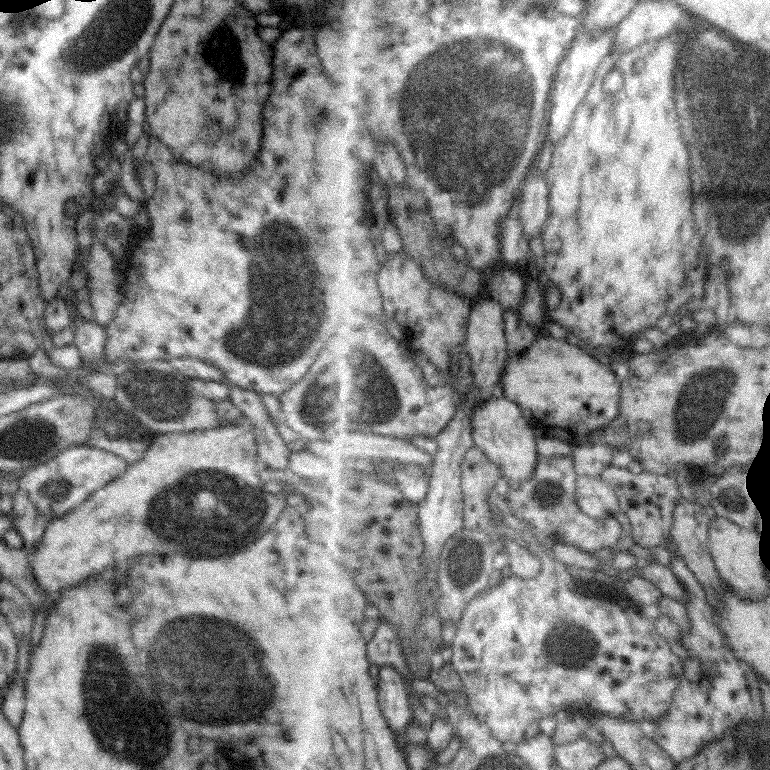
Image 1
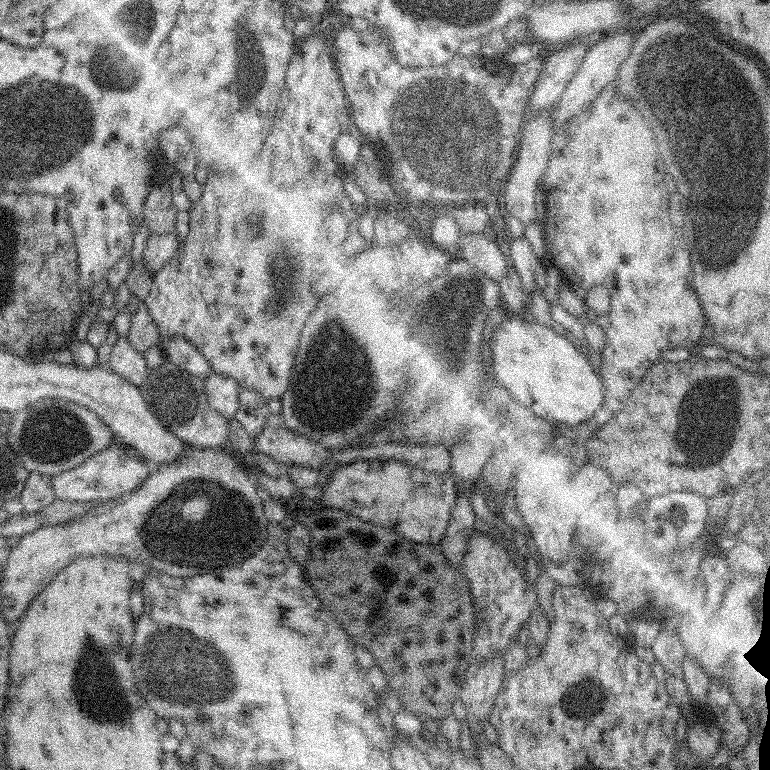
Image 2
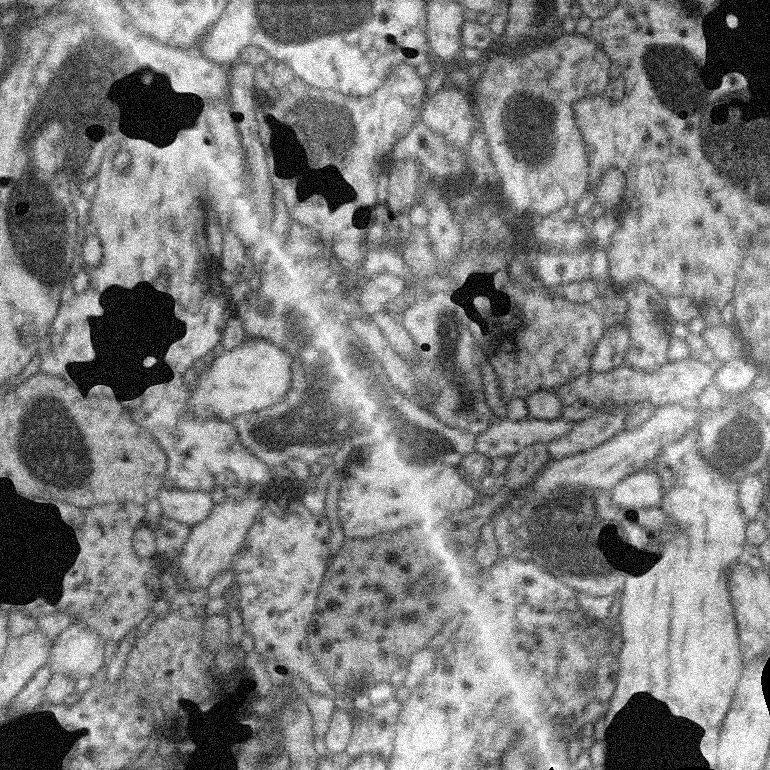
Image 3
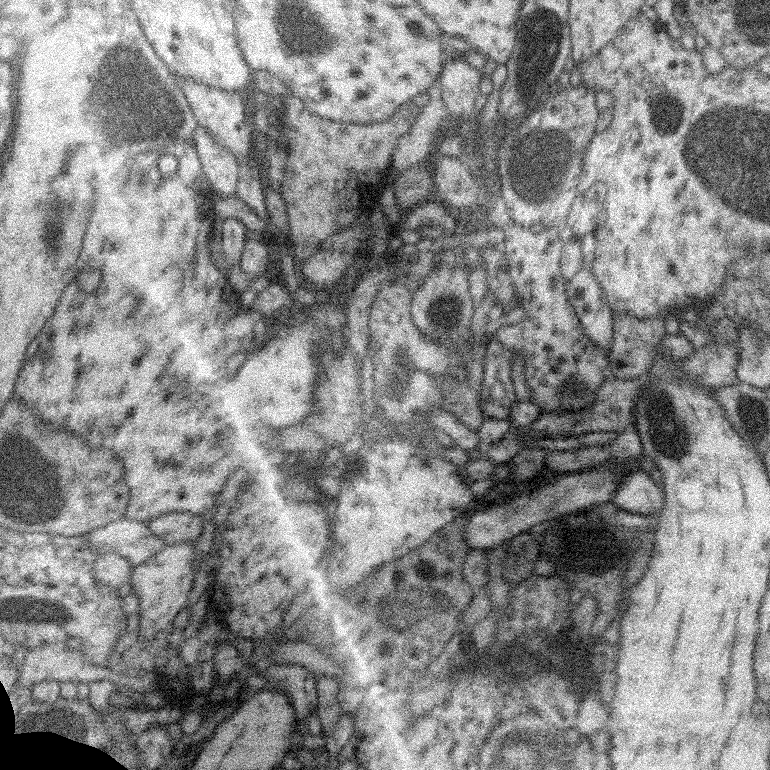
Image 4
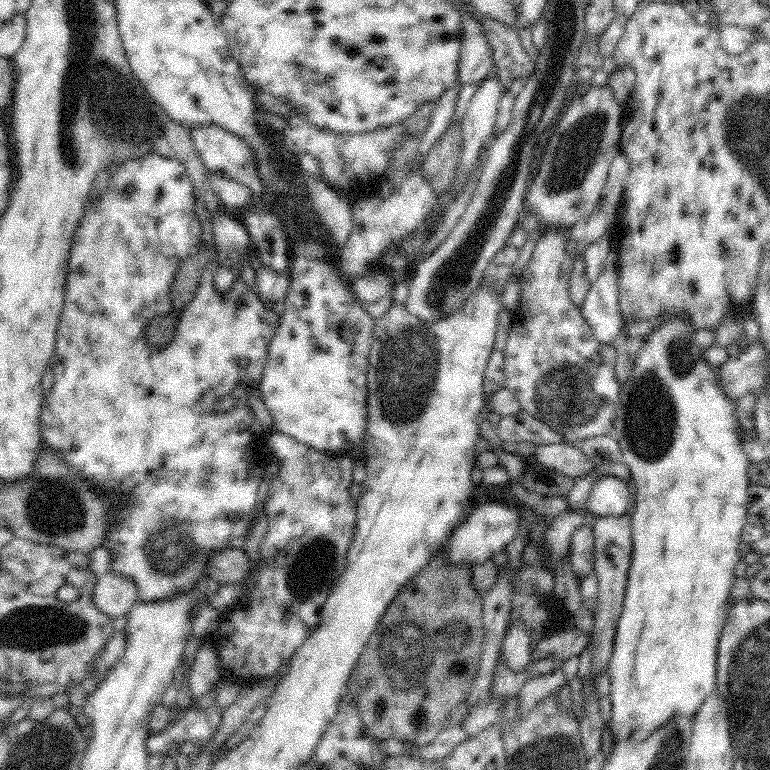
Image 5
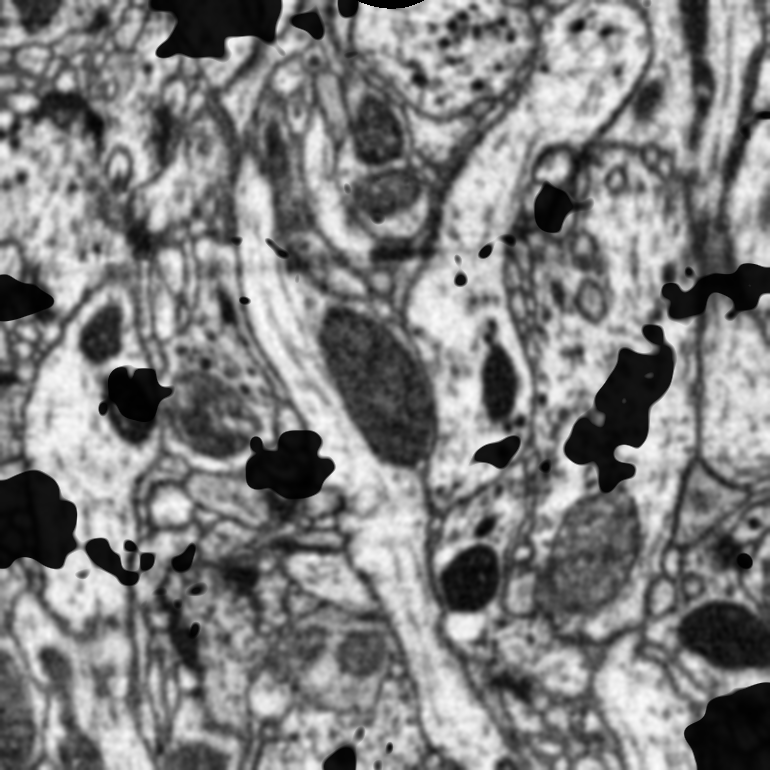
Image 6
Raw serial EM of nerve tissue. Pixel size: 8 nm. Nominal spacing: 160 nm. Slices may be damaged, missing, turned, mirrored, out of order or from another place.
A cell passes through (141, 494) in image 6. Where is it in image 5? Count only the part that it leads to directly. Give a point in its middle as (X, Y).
(604, 451)

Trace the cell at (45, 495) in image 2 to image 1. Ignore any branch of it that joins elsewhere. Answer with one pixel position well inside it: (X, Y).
(27, 519)

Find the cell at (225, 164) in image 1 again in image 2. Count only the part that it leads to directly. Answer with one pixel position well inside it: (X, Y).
(230, 54)

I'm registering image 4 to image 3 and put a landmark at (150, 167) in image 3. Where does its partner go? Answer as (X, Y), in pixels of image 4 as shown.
(168, 174)

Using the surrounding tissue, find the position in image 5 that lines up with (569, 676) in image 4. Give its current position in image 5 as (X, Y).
(574, 672)

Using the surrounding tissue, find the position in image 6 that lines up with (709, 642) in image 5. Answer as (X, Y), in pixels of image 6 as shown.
(45, 662)

